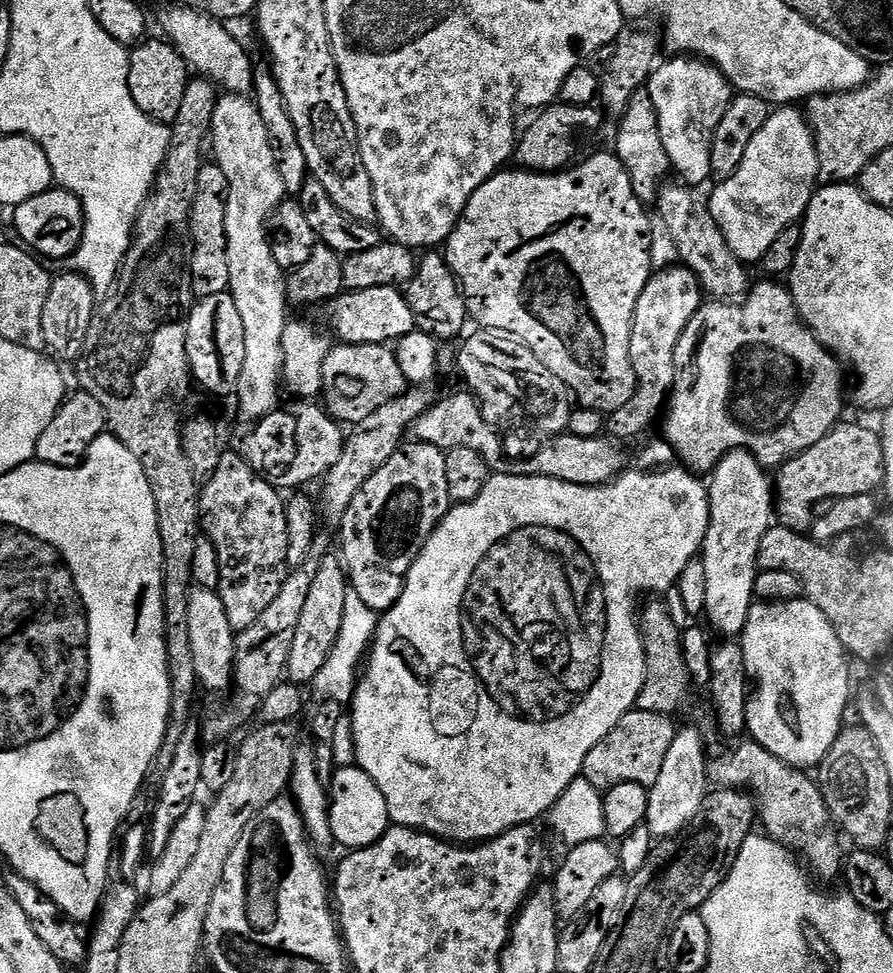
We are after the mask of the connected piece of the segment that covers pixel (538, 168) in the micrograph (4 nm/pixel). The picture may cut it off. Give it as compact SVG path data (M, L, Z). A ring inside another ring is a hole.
M563 102L549 104L547 108L533 116L536 117L533 118L532 125L525 132L523 129L519 133L514 160L515 163L520 163L517 165L521 169L541 174L551 174L567 169L577 159L576 147L579 146L580 140L594 135L603 126L605 120L599 107L583 108Z

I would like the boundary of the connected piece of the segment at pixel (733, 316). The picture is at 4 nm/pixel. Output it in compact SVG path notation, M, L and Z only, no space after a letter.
M757 283L742 302L705 303L690 318L676 347L677 373L688 376L693 368L696 377L692 389L673 387L662 416L662 436L672 445L679 463L697 474L711 473L725 454L737 450L748 452L765 470L779 469L787 460L810 450L814 442L822 442L841 423L840 415L844 412L841 365L801 320L791 291L783 283L768 283L772 284Z

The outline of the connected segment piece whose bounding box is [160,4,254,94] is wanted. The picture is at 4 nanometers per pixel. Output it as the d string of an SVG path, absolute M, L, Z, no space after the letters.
M168 4L160 12L160 28L169 44L187 62L193 73L212 81L228 94L252 92L254 63L248 52L227 32L225 25L207 11L187 8L184 4Z

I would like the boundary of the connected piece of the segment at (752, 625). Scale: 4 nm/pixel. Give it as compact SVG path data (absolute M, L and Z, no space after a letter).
M807 598L784 603L756 602L753 603L748 615L748 621L742 633L742 643L748 674L751 683L754 685L748 698L748 709L746 710L746 718L748 719L747 735L755 740L757 744L762 745L770 754L778 757L783 764L790 764L793 768L801 770L815 769L826 758L830 746L834 746L838 734L842 731L842 725L845 723L845 721L843 722L844 711L848 708L848 663L850 663L850 660L844 651L838 634L834 630L834 626L830 626L826 614L822 614L822 610L818 610L818 606L811 604Z

